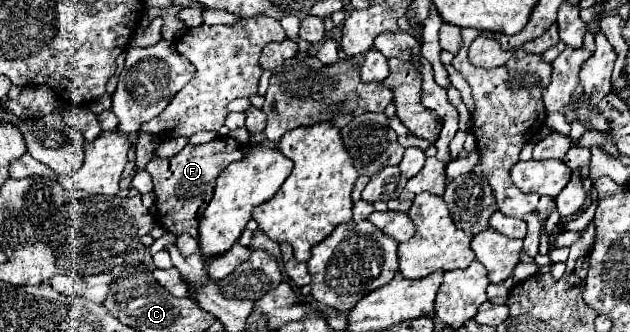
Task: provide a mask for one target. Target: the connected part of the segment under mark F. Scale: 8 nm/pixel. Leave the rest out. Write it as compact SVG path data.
M217 137L205 145L187 145L183 151L179 151L173 157L153 157L147 163L147 171L153 177L153 185L155 185L155 205L157 205L157 213L155 213L155 221L161 227L167 227L171 233L179 235L179 233L191 233L193 237L197 237L197 223L199 217L205 209L205 205L201 205L197 209L197 201L185 201L181 193L213 193L215 191L215 181L219 177L219 173L233 161L241 159L243 153L243 145L233 139L233 137Z

